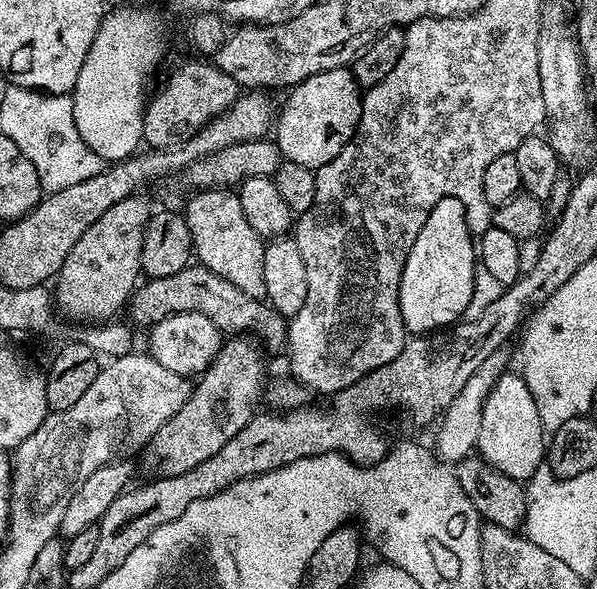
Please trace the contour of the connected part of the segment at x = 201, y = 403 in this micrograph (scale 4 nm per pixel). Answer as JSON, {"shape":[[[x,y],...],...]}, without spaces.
{"shape":[[[231,335],[224,340],[213,363],[194,382],[185,407],[181,407],[181,411],[168,419],[142,446],[143,469],[151,473],[147,475],[172,477],[193,471],[197,463],[205,463],[205,459],[217,455],[217,451],[251,421],[265,393],[263,356],[264,350],[250,336]]]}

